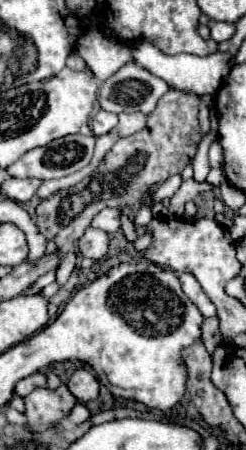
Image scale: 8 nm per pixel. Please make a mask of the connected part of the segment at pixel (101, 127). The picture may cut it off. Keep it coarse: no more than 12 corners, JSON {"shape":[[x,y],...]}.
{"shape":[[103,111],[91,119],[97,137],[117,125],[117,115]]}

